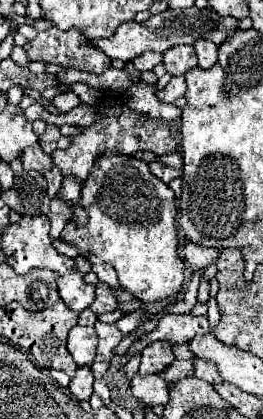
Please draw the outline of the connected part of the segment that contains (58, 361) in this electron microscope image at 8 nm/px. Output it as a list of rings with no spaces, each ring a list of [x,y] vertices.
[[[55,344],[55,356],[47,356],[47,364],[51,364],[53,370],[65,372],[69,378],[75,376],[77,364],[71,356],[63,356],[63,344]]]

